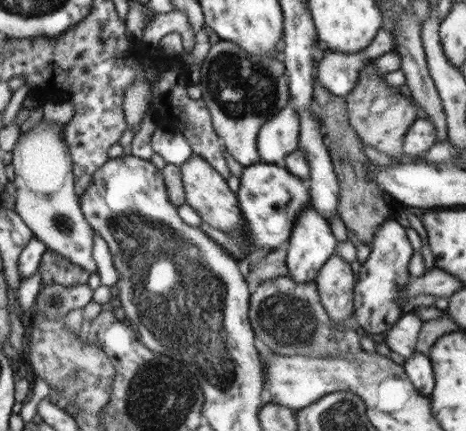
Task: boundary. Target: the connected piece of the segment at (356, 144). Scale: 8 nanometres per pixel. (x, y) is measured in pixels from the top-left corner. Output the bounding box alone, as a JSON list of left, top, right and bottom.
[313,80,388,246]

